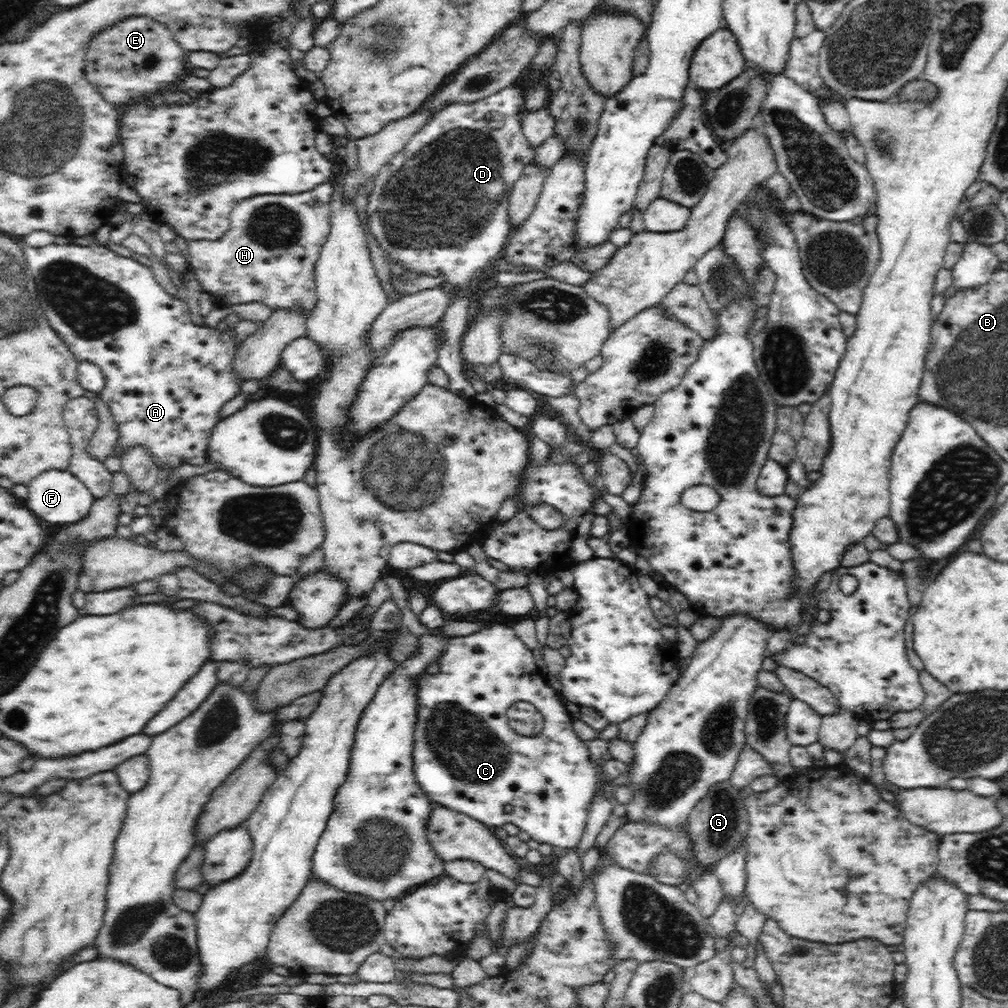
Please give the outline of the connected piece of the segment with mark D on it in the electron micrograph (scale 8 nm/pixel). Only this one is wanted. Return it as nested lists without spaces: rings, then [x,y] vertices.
[[[513,83],[486,98],[468,103],[450,103],[436,111],[431,119],[412,135],[407,145],[398,151],[372,178],[368,188],[366,224],[383,248],[392,253],[410,271],[430,277],[442,277],[440,288],[460,291],[439,320],[444,346],[439,352],[439,366],[448,375],[447,389],[465,397],[478,397],[475,386],[464,378],[461,340],[471,317],[470,304],[474,296],[471,287],[484,266],[500,257],[508,246],[512,225],[508,219],[508,197],[514,183],[531,162],[535,147],[523,135],[522,118],[526,116],[524,88]]]

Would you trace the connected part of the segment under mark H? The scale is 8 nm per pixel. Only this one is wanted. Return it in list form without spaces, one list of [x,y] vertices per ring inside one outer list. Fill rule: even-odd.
[[[332,183],[315,186],[298,194],[258,195],[234,205],[230,216],[230,230],[220,240],[188,241],[189,269],[196,275],[203,292],[216,298],[216,307],[231,304],[261,302],[270,310],[288,310],[298,306],[306,318],[316,306],[315,264],[331,232]]]

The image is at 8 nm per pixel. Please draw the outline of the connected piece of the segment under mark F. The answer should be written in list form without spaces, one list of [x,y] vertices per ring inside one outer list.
[[[47,470],[34,477],[34,480],[27,484],[28,498],[24,504],[31,510],[47,527],[53,525],[68,525],[84,518],[89,513],[96,498],[92,492],[76,478],[71,471]]]

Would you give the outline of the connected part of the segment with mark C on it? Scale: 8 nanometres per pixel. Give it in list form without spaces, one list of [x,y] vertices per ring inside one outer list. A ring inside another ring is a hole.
[[[484,623],[484,628],[480,631],[474,632],[467,636],[456,636],[452,638],[450,645],[447,646],[447,652],[439,658],[439,672],[436,674],[424,673],[419,678],[419,712],[418,722],[415,726],[414,732],[414,746],[413,746],[413,772],[418,781],[418,785],[422,791],[426,793],[433,803],[442,805],[445,808],[462,813],[482,822],[488,828],[502,827],[502,824],[512,823],[516,825],[520,831],[528,832],[531,840],[536,840],[536,845],[546,842],[552,846],[560,848],[575,850],[578,842],[582,839],[582,832],[586,827],[586,816],[588,816],[588,804],[592,804],[594,794],[600,790],[600,770],[594,762],[590,762],[590,754],[586,750],[586,744],[582,740],[576,738],[573,730],[573,720],[570,717],[566,707],[562,705],[562,701],[558,699],[558,693],[555,692],[542,672],[538,670],[538,666],[534,664],[534,656],[532,651],[524,645],[524,642],[516,635],[512,624],[505,623]],[[526,702],[534,705],[538,713],[542,715],[544,722],[544,730],[538,736],[523,736],[509,727],[507,720],[507,711],[515,703]],[[510,804],[512,812],[506,814],[504,806]]]

